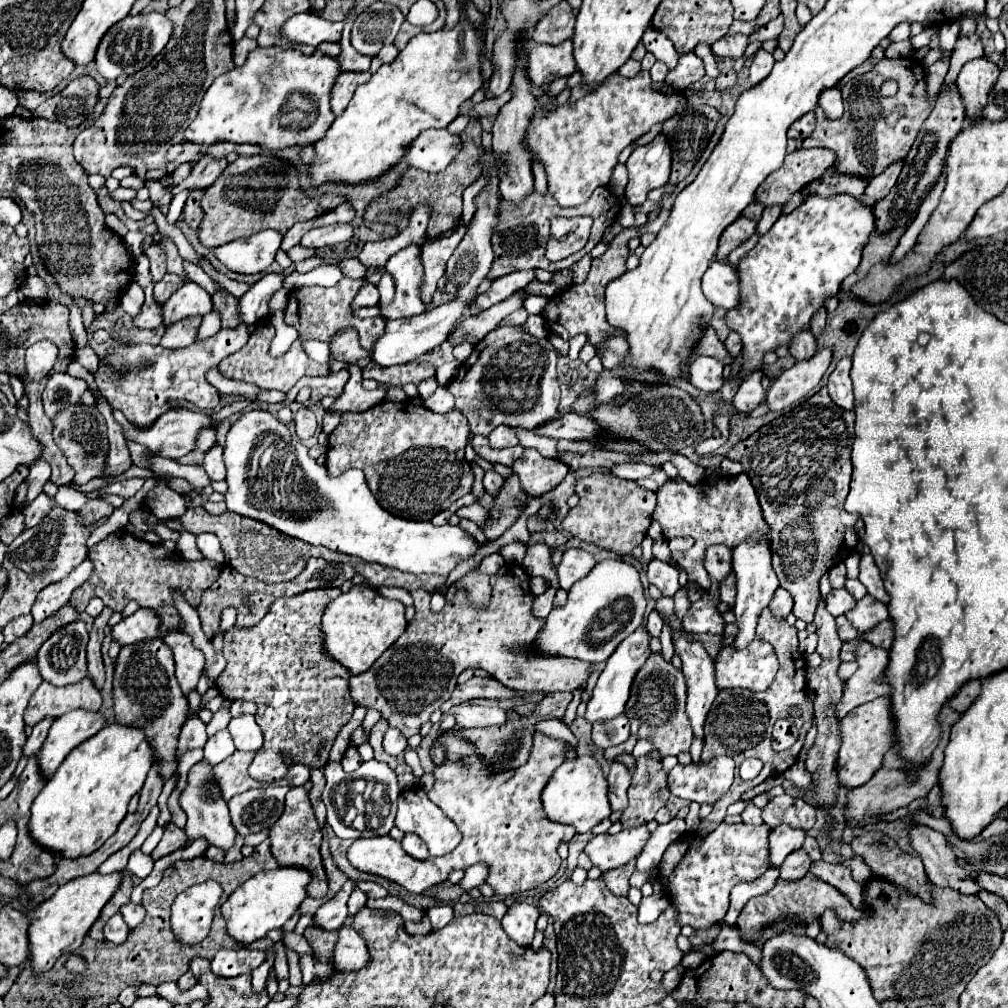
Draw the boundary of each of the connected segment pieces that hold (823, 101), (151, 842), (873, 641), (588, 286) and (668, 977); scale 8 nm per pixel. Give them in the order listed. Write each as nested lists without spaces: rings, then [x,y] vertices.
[[[830,87],[828,91],[820,93],[818,105],[822,107],[826,119],[840,119],[840,115],[844,113],[844,105],[842,105],[842,95],[838,87]]]
[[[156,826],[153,829],[151,834],[147,837],[147,839],[144,841],[143,845],[140,848],[143,853],[148,855],[152,853],[163,835],[163,830],[164,829],[159,826]]]
[[[886,619],[886,621],[882,621],[882,623],[878,623],[874,629],[870,629],[870,631],[866,631],[862,637],[864,637],[864,641],[868,641],[870,645],[874,645],[874,647],[882,647],[882,649],[890,649],[890,645],[892,645],[892,641],[894,641],[894,629],[892,629],[892,621],[890,619]]]
[[[663,210],[655,221],[647,221],[640,227],[622,231],[622,233],[610,243],[608,251],[606,251],[602,257],[598,257],[598,259],[592,261],[592,269],[590,269],[590,273],[588,273],[588,277],[586,277],[584,283],[580,283],[580,285],[570,285],[568,289],[564,289],[564,291],[560,291],[558,295],[554,295],[552,299],[548,299],[546,307],[540,311],[540,315],[544,317],[544,321],[546,321],[546,325],[548,325],[548,333],[550,333],[550,335],[558,335],[558,337],[562,337],[564,341],[572,339],[572,337],[578,335],[578,333],[588,333],[588,341],[590,341],[592,345],[602,343],[602,341],[604,341],[608,335],[612,335],[612,333],[624,337],[618,329],[610,327],[608,321],[606,321],[604,298],[606,285],[616,279],[618,273],[626,273],[626,259],[628,259],[628,247],[626,247],[626,243],[628,243],[628,239],[638,237],[642,231],[657,234],[666,223],[669,214],[670,210]]]
[[[678,965],[678,967],[674,967],[674,969],[670,969],[666,975],[664,975],[664,979],[660,981],[662,983],[662,987],[670,993],[678,983],[680,983],[680,979],[682,979],[682,975],[684,975],[684,967],[682,965]]]

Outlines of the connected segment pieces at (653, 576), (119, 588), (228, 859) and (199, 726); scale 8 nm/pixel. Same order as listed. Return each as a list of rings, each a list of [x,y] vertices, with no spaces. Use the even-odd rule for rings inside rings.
[[[654,559],[648,565],[648,581],[656,585],[664,597],[674,597],[674,593],[680,589],[678,583],[678,569],[670,567],[666,561]]]
[[[130,533],[130,537],[106,537],[98,545],[90,547],[88,557],[94,563],[92,577],[78,587],[72,597],[72,609],[82,613],[90,599],[100,597],[106,607],[120,613],[130,601],[136,601],[138,607],[152,609],[160,617],[158,637],[164,637],[166,631],[184,631],[184,623],[178,617],[178,611],[172,601],[172,591],[182,591],[186,601],[196,609],[200,603],[200,595],[220,577],[224,565],[208,559],[186,561],[182,555],[172,553],[164,545],[152,545],[144,539],[138,539]]]
[[[236,835],[236,841],[234,841],[234,845],[226,851],[224,863],[233,863],[234,861],[240,861],[243,858],[241,854],[241,847],[244,845],[244,839],[240,837],[240,835]]]
[[[190,717],[180,733],[180,743],[178,743],[178,755],[182,755],[188,749],[198,749],[206,745],[206,725],[198,717]]]

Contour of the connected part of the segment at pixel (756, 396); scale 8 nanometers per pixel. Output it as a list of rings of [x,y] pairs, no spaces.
[[[756,371],[756,373],[752,373],[752,375],[748,375],[744,379],[744,383],[740,385],[736,397],[732,399],[734,409],[738,409],[742,413],[748,413],[748,411],[756,409],[764,401],[766,391],[762,389],[760,381],[762,381],[762,371]]]

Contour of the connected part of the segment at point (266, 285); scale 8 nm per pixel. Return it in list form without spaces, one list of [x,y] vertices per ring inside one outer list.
[[[268,273],[258,283],[250,287],[250,291],[240,297],[238,311],[240,311],[240,323],[254,325],[262,321],[268,315],[268,301],[282,287],[282,273]]]

